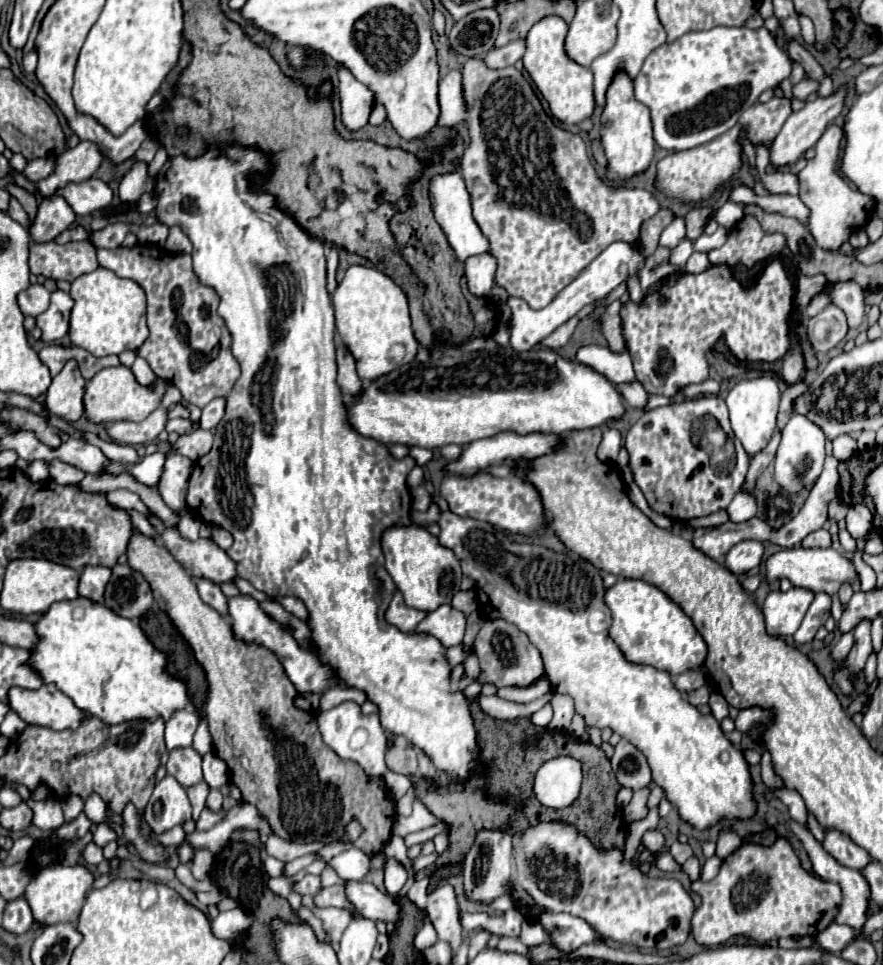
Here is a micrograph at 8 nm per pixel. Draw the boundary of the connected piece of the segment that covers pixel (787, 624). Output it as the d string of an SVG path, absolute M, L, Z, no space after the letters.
M792 587L784 593L772 591L762 605L768 633L776 637L794 635L812 599L814 599L814 593L804 591L802 587Z

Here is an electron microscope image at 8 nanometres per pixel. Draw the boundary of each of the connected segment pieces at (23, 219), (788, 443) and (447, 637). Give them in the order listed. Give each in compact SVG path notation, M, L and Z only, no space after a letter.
M12 199L8 215L10 215L14 221L18 221L20 225L24 225L24 227L28 229L28 225L30 225L30 217L28 217L28 213L24 211L24 207L22 207L22 205L20 205L16 199Z
M796 413L786 423L786 427L782 431L782 441L776 451L774 477L780 483L780 487L784 487L786 491L800 491L806 485L814 483L822 471L822 465L824 465L824 443L826 443L826 437L824 437L822 429L814 421L810 421L806 415Z
M440 605L436 611L428 613L418 627L416 633L430 633L436 637L444 647L452 647L462 643L466 629L466 615L452 605Z

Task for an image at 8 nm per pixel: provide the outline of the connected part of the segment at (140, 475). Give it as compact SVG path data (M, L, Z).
M156 451L152 455L142 457L138 463L118 463L118 461L110 461L110 465L104 467L106 473L118 475L118 473L128 473L132 475L138 483L146 485L146 487L156 487L158 479L160 479L160 467L164 465L166 455Z

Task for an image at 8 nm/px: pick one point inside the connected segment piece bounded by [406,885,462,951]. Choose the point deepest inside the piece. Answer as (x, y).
(440, 907)

